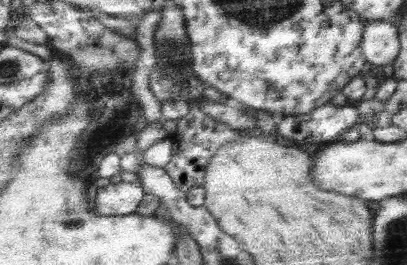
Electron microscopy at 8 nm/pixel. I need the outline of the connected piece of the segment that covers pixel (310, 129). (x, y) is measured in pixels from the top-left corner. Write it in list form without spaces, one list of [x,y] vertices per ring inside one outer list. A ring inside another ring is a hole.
[[[328,103],[308,114],[288,115],[278,118],[278,134],[291,141],[334,142],[344,132],[364,121],[358,103],[346,106]]]

